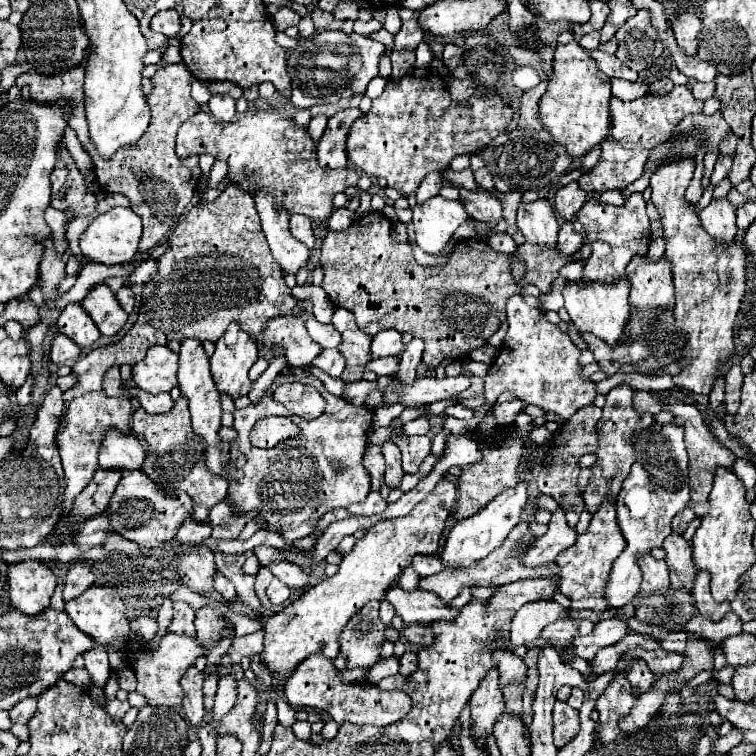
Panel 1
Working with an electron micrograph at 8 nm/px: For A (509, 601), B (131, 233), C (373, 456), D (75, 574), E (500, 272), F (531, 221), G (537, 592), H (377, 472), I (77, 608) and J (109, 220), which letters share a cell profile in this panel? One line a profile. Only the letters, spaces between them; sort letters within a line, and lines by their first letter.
A G
B J
C H
D
E
F
I

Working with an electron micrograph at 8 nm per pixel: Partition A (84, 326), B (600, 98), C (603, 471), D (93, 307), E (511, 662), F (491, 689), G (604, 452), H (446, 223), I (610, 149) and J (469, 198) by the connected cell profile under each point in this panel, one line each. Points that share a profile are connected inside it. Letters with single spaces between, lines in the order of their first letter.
A
B
C G
D
E
F
H
I
J

